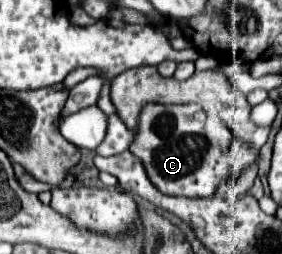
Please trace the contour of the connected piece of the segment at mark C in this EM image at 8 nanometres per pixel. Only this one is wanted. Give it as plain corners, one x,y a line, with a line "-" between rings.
194,103
190,105
146,105
142,109
142,119
136,131
136,141
130,145
130,151
142,159
146,173
154,187
166,195
172,197
210,197
216,193
218,185
228,179
230,175
242,173
250,165
258,165
260,151
248,147
246,143
240,143
232,137
228,129
224,129
222,135
210,133
208,123
204,123
206,115
194,111

